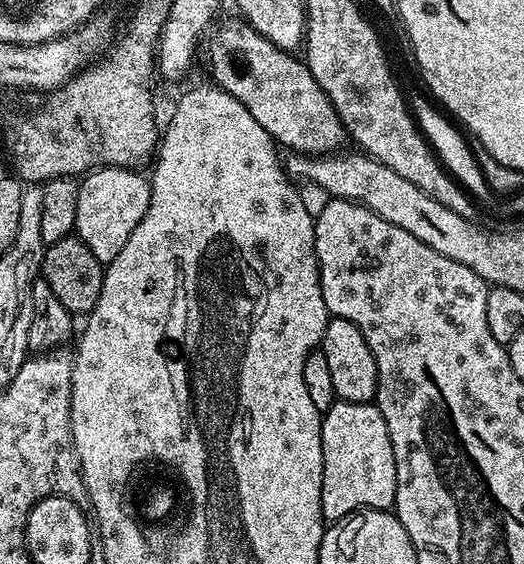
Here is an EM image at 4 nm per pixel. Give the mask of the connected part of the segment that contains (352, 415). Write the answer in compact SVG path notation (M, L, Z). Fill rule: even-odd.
M335 401L322 417L322 518L342 519L353 511L393 508L396 497L396 457L392 453L392 437L384 417L374 403L343 403Z

